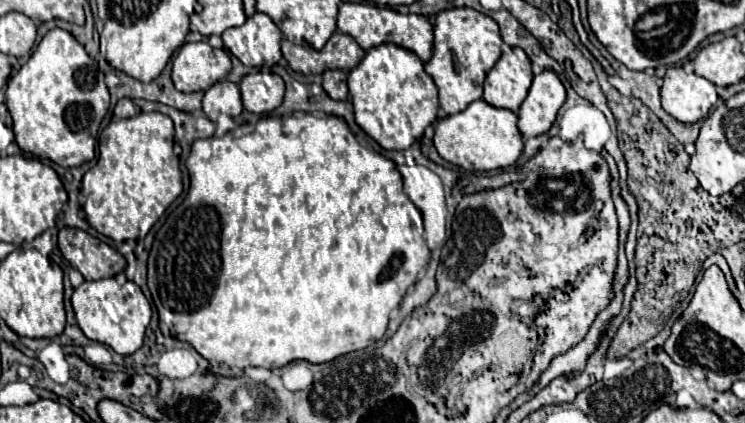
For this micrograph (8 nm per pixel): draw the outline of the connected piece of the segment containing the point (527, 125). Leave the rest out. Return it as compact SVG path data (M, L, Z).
M554 71L534 77L526 101L518 111L518 129L524 137L538 137L550 131L556 113L566 101L566 89Z

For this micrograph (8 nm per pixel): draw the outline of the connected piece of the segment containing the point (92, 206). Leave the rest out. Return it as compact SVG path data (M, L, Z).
M138 113L134 117L128 117L128 119L118 119L118 121L112 121L108 127L102 129L100 133L100 139L98 139L98 149L100 149L100 157L96 161L96 165L84 175L82 179L82 197L84 197L84 211L86 211L86 219L90 225L94 225L94 229L114 241L126 241L126 239L144 239L146 233L150 231L150 227L162 217L162 213L168 209L168 205L182 193L182 173L180 173L180 161L176 157L176 153L172 151L174 147L174 125L172 125L172 119L164 113Z

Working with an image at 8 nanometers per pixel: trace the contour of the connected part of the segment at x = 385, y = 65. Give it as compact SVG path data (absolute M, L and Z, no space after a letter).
M398 45L372 47L366 53L366 57L360 61L360 65L356 65L350 71L348 89L352 95L356 123L384 149L394 149L394 151L408 149L414 141L418 141L424 135L426 127L432 125L438 115L438 89L432 77L424 71L424 63L412 51L402 49Z

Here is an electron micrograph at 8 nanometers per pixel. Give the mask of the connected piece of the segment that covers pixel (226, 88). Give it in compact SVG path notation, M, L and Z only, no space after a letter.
M218 81L216 85L212 85L204 93L202 111L214 123L220 113L226 113L230 117L238 117L242 113L242 99L240 99L238 87L230 81Z

